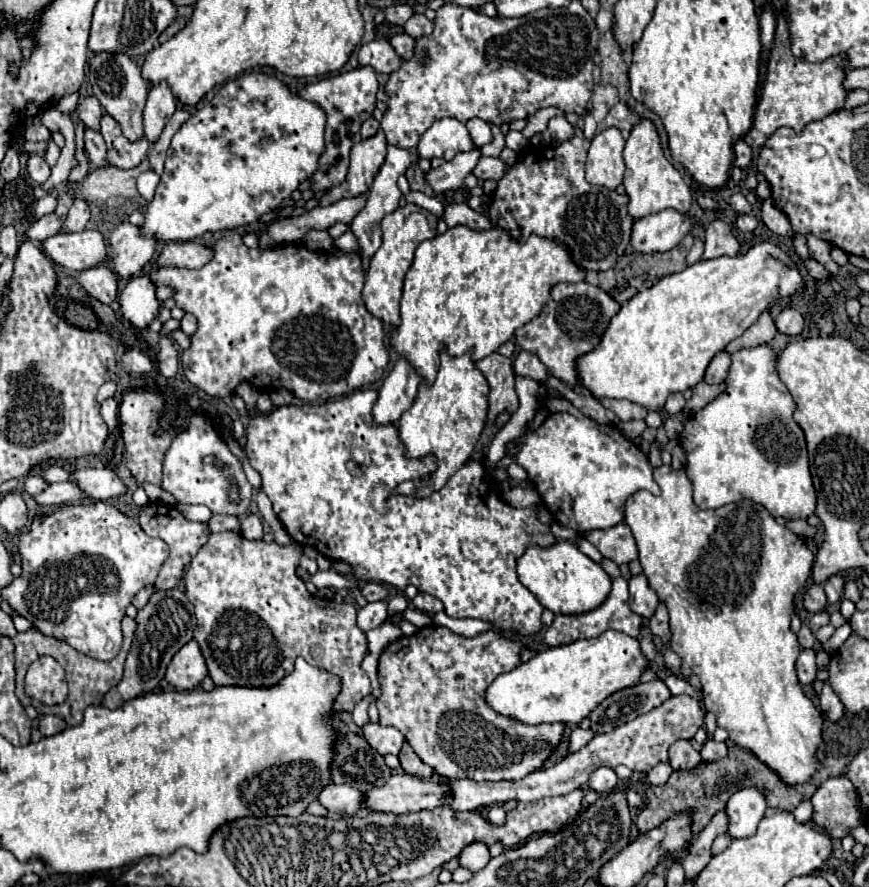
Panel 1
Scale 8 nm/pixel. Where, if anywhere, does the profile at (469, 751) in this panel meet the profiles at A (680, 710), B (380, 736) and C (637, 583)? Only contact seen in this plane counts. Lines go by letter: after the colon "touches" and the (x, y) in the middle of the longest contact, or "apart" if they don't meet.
A: touches (490, 780)
B: touches (394, 728)
C: apart

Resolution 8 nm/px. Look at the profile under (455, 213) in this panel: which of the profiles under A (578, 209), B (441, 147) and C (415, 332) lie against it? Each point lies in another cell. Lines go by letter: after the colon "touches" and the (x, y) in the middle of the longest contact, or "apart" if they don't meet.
A: touches (489, 218)
B: apart
C: touches (470, 227)

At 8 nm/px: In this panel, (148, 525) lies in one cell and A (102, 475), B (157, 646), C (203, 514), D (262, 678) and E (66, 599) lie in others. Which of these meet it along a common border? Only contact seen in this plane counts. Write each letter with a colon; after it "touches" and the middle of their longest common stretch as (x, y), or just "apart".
A: apart
B: touches (169, 588)
C: touches (189, 518)
D: touches (194, 556)
E: touches (158, 538)

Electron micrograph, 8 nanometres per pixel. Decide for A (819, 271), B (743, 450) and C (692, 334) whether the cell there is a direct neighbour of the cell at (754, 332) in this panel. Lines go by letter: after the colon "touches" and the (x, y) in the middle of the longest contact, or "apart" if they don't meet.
A: apart
B: touches (750, 347)
C: touches (746, 329)

